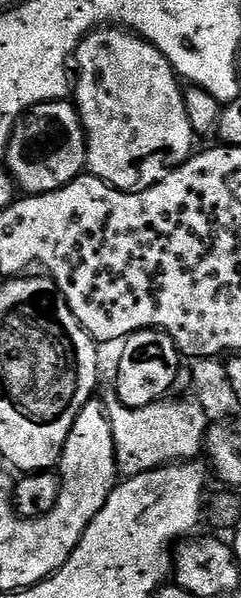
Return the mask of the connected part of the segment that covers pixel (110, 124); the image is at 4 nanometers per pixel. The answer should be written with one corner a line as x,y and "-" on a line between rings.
109,25
104,29
98,29
85,36
75,52
75,95
76,91
75,106
78,115
81,116
81,124
85,127
85,161
87,171
88,174
95,176
95,178
102,179
105,183
110,183
121,191
146,191
149,187
162,183
176,167
183,166
194,154
193,142
195,142
195,136
191,121
187,117
182,84
161,50
153,43
142,39
140,35
128,29
118,29
116,26

